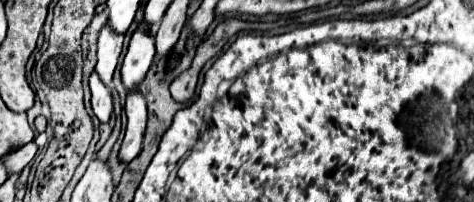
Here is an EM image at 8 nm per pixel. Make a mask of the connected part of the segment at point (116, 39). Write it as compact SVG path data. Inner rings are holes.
M105 25L99 33L99 41L97 41L97 75L101 79L101 83L109 85L113 71L117 67L117 59L121 53L121 45L123 45L123 35L115 35L109 25Z

